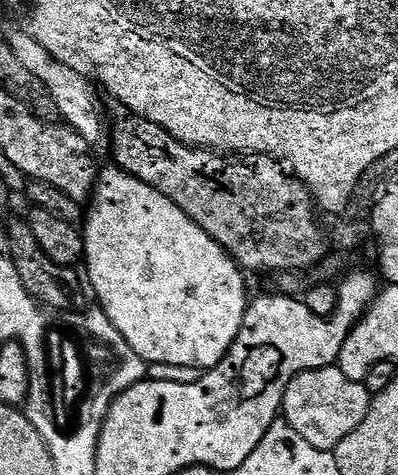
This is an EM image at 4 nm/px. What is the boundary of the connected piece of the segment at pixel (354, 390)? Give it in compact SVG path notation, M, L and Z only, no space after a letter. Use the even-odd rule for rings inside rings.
M337 367L310 369L292 378L282 400L280 413L286 424L294 428L299 441L306 441L313 449L332 451L345 437L352 435L352 431L356 431L356 427L370 409L371 400L372 395L366 390L363 382L348 379Z

